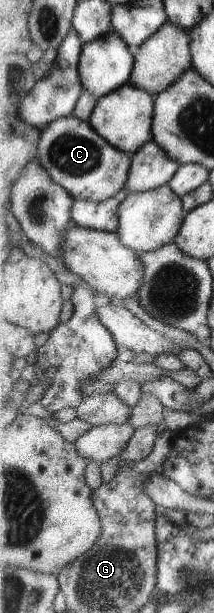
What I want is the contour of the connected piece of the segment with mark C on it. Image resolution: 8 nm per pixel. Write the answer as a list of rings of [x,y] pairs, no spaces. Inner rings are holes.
[[[74,115],[64,116],[42,129],[39,137],[38,161],[57,184],[66,188],[74,199],[95,202],[112,199],[124,191],[130,177],[131,153],[119,150],[106,141],[90,125]]]

